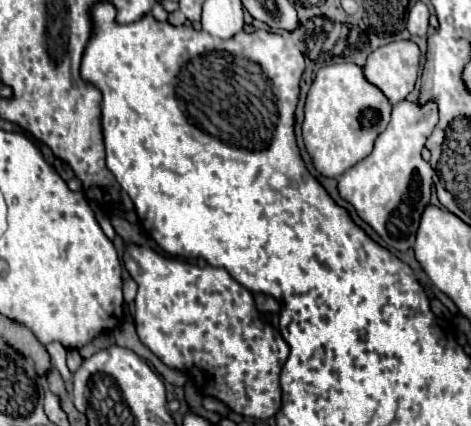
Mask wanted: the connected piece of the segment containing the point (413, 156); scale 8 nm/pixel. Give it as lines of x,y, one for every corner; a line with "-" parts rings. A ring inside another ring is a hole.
400,101
392,109
390,125
378,135
374,151
338,177
340,197
354,205
358,217
378,233
388,251
396,249
404,253
414,247
422,211
430,205
432,167
422,159
420,153
436,123
436,103
430,101
426,105
418,105

